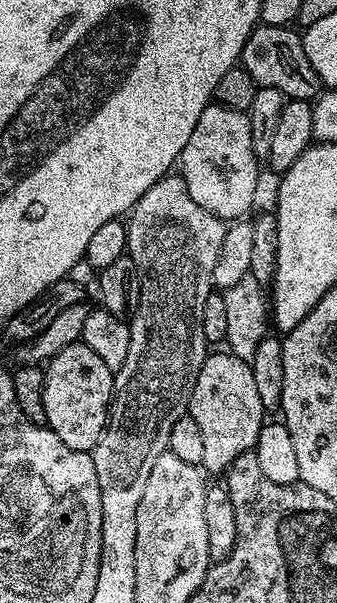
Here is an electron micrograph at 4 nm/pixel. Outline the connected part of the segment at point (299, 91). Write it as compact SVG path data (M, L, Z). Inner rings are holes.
M259 23L254 33L244 42L240 66L259 88L280 90L283 96L292 100L313 101L320 92L320 81L312 62L304 55L302 37L290 26L272 26Z

